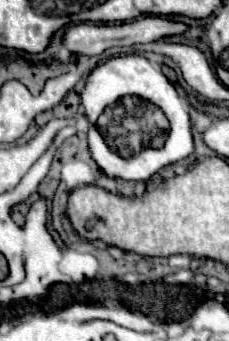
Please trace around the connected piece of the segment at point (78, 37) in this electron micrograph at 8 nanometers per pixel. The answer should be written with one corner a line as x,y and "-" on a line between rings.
144,16
144,18
138,18
134,22
126,22
122,26
92,26
92,24
70,26
64,32
62,44
72,54
78,54
78,56
98,56
98,54
102,54
104,50
108,50
112,46
132,46
132,44
138,44
138,42
154,42
154,40
160,40
160,38
182,34
186,30
188,30
188,26
184,22
168,20
168,18
162,18
162,16

